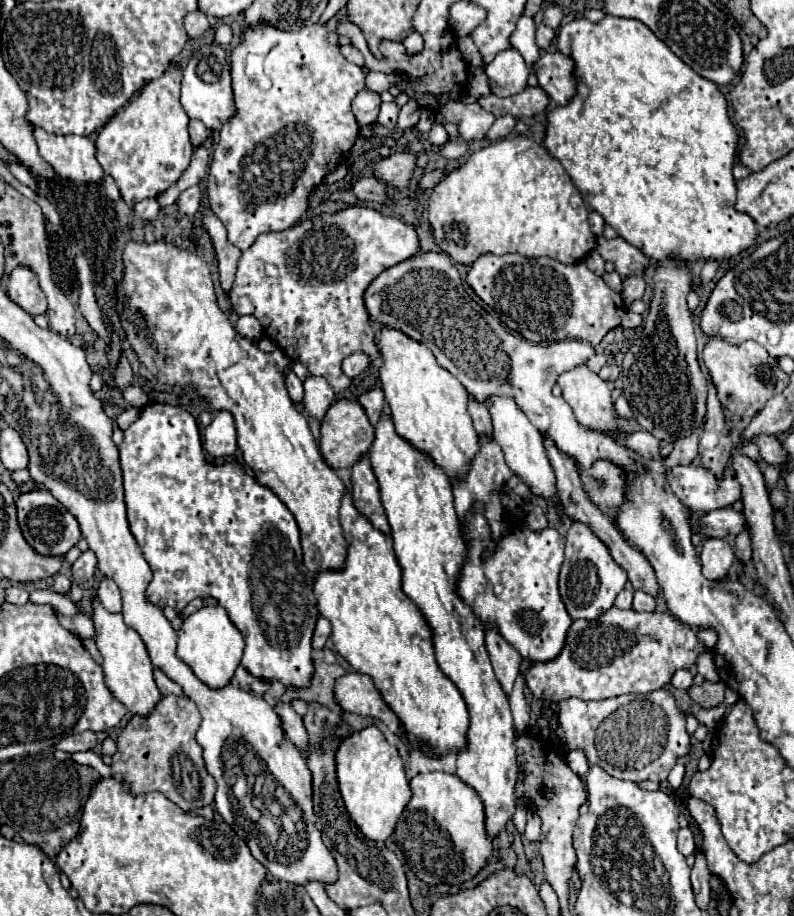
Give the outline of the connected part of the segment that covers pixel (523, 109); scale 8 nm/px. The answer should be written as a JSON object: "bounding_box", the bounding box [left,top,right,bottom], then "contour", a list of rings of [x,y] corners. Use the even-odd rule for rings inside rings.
{"bounding_box":[478,87,548,117],"contour":[[[528,87],[526,91],[500,99],[496,95],[486,95],[478,97],[478,103],[482,109],[494,113],[496,117],[500,115],[514,115],[514,117],[532,117],[540,111],[546,109],[548,105],[548,95],[540,87]]]}

